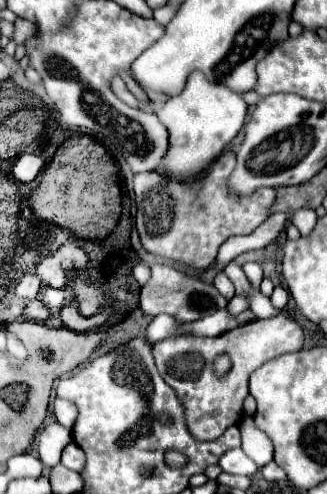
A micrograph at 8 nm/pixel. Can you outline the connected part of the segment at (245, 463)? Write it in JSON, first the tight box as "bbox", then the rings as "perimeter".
{"bbox":[220,449,258,477],"perimeter":[[[230,449],[228,453],[224,453],[224,457],[220,457],[220,467],[232,475],[246,477],[252,477],[258,471],[258,465],[250,457],[246,457],[242,449]]]}

